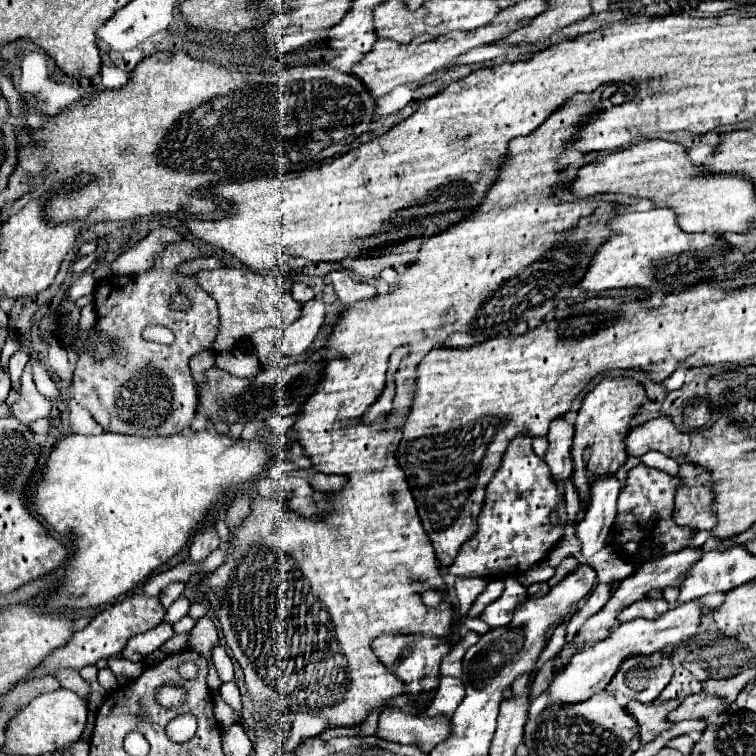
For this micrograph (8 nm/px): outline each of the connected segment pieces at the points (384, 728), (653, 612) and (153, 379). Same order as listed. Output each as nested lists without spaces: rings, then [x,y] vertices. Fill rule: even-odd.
[[[392,705],[382,707],[376,731],[384,741],[396,741],[402,745],[440,743],[448,733],[450,721],[446,717],[416,717]]]
[[[640,599],[632,605],[628,605],[620,615],[618,615],[618,623],[626,623],[632,621],[636,617],[642,619],[656,619],[658,615],[668,611],[668,603],[664,599]]]
[[[180,241],[168,245],[150,271],[98,281],[94,293],[98,313],[96,331],[114,337],[118,347],[114,347],[112,359],[98,363],[90,351],[80,355],[76,363],[74,401],[88,409],[104,431],[140,437],[168,437],[190,427],[198,407],[198,393],[188,361],[192,355],[210,349],[220,327],[216,301],[206,291],[200,291],[192,275],[184,277],[176,273],[176,267],[192,257],[202,257],[198,247],[192,241]],[[176,293],[188,297],[190,309],[176,311],[170,307]],[[146,325],[168,327],[176,335],[176,341],[172,345],[158,345],[142,339],[142,329]]]

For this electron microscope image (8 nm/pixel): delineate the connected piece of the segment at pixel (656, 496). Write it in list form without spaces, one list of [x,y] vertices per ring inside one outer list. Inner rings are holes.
[[[638,465],[630,471],[628,481],[624,491],[620,493],[618,499],[618,517],[616,517],[616,543],[628,543],[632,549],[636,549],[636,559],[632,559],[636,565],[656,561],[668,553],[676,553],[684,549],[696,531],[688,527],[678,527],[672,519],[672,509],[674,509],[674,493],[678,487],[680,479],[670,477],[664,471],[650,469],[646,465]],[[652,531],[664,531],[664,539],[660,545],[650,541]]]

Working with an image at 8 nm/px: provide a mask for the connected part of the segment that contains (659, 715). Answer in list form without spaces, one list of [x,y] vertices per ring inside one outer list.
[[[630,701],[624,705],[624,709],[636,719],[638,729],[640,729],[640,739],[642,743],[652,741],[658,737],[662,731],[670,729],[672,723],[668,723],[668,713],[678,707],[678,701],[664,701],[660,705],[642,705],[636,701]]]

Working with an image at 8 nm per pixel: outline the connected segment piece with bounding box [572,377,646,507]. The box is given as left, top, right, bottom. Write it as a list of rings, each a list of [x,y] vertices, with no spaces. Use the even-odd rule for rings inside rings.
[[[604,377],[594,391],[584,397],[582,409],[578,411],[576,419],[576,433],[572,445],[572,483],[588,507],[588,483],[592,483],[592,475],[614,475],[628,459],[624,449],[624,439],[630,427],[632,417],[640,409],[642,401],[646,399],[646,391],[640,383],[624,377]]]

